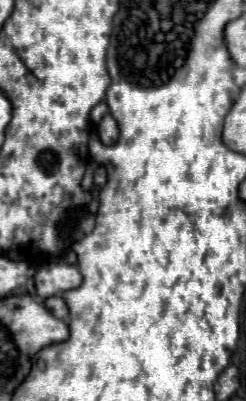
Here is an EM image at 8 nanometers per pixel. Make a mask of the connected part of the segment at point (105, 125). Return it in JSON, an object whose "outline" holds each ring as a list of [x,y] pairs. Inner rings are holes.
{"outline":[[[106,114],[102,118],[102,122],[98,124],[98,136],[100,136],[102,144],[106,144],[106,146],[110,146],[118,140],[118,126],[116,126],[116,120],[110,114]]]}

